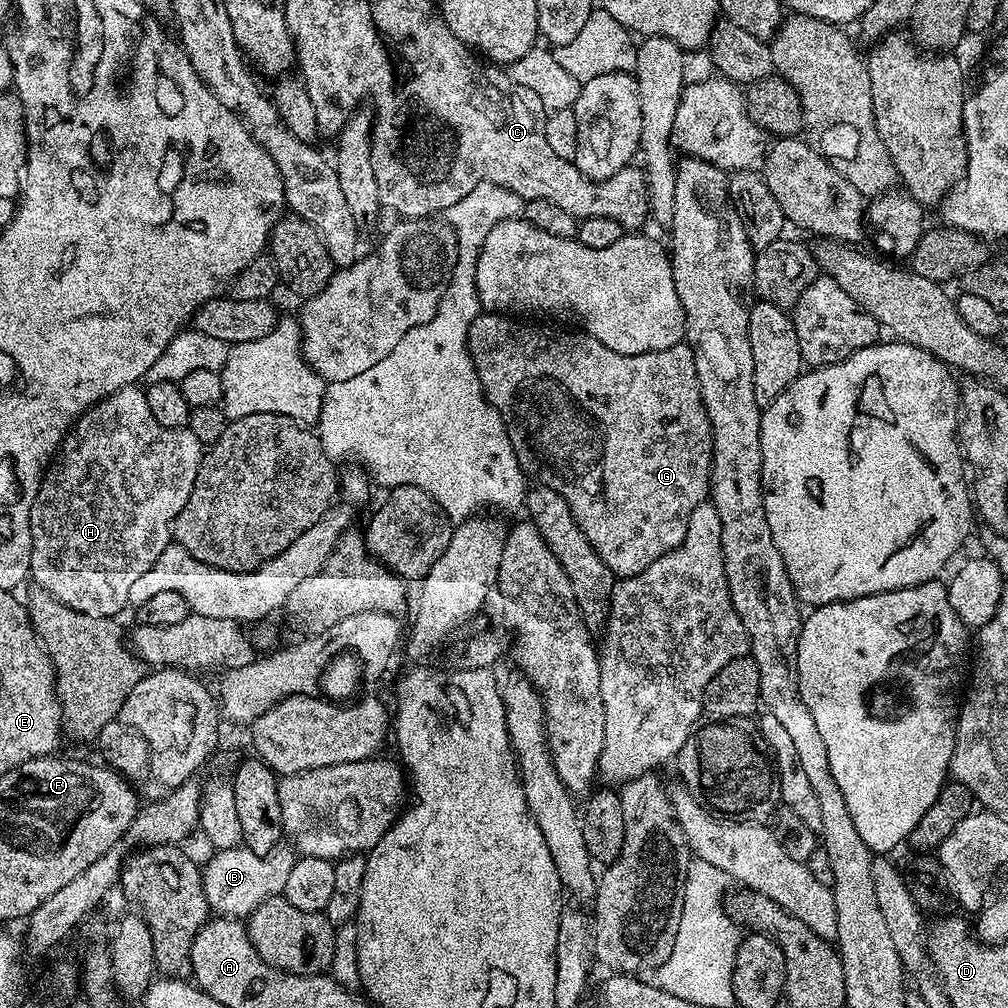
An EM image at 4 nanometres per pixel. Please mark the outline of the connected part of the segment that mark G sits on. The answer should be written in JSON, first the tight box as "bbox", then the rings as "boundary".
{"bbox":[468,314,712,578],"boundary":[[[481,314],[477,316],[476,321],[472,323],[468,331],[468,353],[474,362],[474,370],[478,374],[478,382],[482,386],[484,396],[490,402],[490,406],[494,406],[494,410],[498,410],[498,414],[506,426],[506,434],[510,438],[510,446],[518,458],[521,470],[524,471],[525,477],[532,479],[533,476],[533,481],[536,484],[544,484],[550,490],[562,494],[562,498],[566,498],[566,506],[570,506],[570,514],[574,514],[574,522],[578,522],[582,534],[586,534],[586,542],[590,542],[590,546],[594,546],[598,558],[602,558],[602,562],[606,562],[606,566],[612,571],[613,577],[623,578],[633,576],[634,574],[642,574],[642,570],[646,570],[646,566],[658,562],[658,558],[662,558],[684,541],[688,523],[690,522],[690,514],[694,514],[694,510],[699,504],[705,503],[710,496],[710,485],[712,482],[712,427],[710,426],[710,418],[706,414],[706,406],[702,402],[702,390],[696,377],[696,363],[694,362],[692,345],[687,342],[681,342],[670,346],[666,350],[654,350],[646,354],[618,354],[618,350],[610,350],[610,346],[602,346],[602,342],[598,342],[598,338],[594,338],[590,333],[583,330],[559,332],[556,328],[543,328],[540,324],[519,324],[518,321],[511,319],[516,318],[508,314]]]}

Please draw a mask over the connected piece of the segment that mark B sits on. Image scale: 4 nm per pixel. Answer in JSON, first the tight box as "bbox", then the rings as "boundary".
{"bbox":[202,847,297,918],"boundary":[[[246,847],[216,850],[211,853],[208,865],[202,868],[204,893],[208,907],[216,916],[247,918],[262,902],[281,895],[286,886],[286,877],[294,870],[297,853],[291,847],[275,848],[268,856],[254,854]]]}

